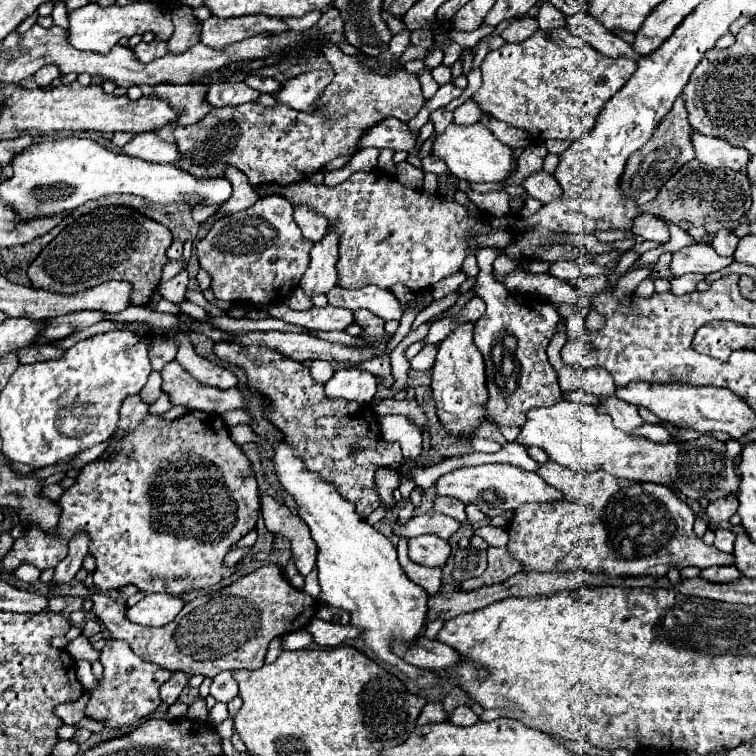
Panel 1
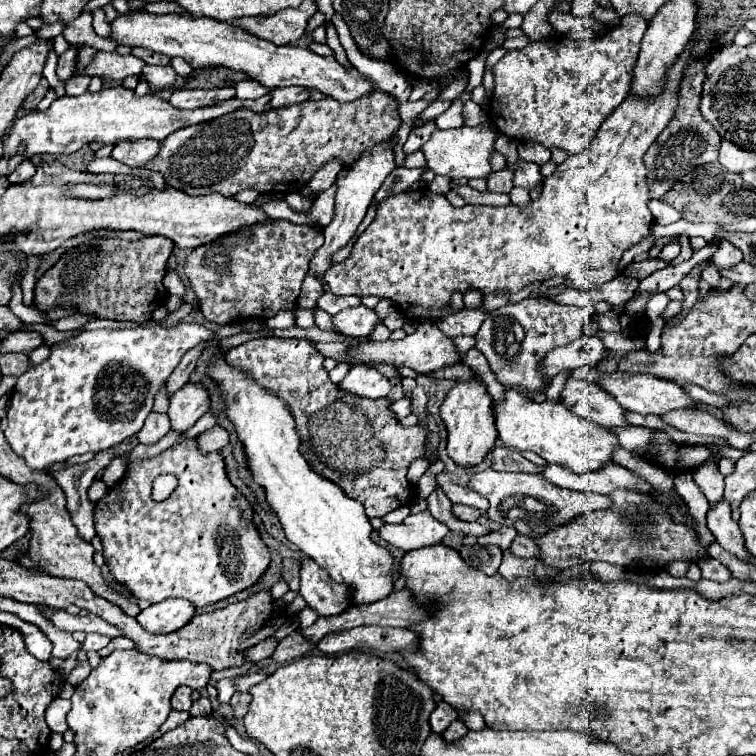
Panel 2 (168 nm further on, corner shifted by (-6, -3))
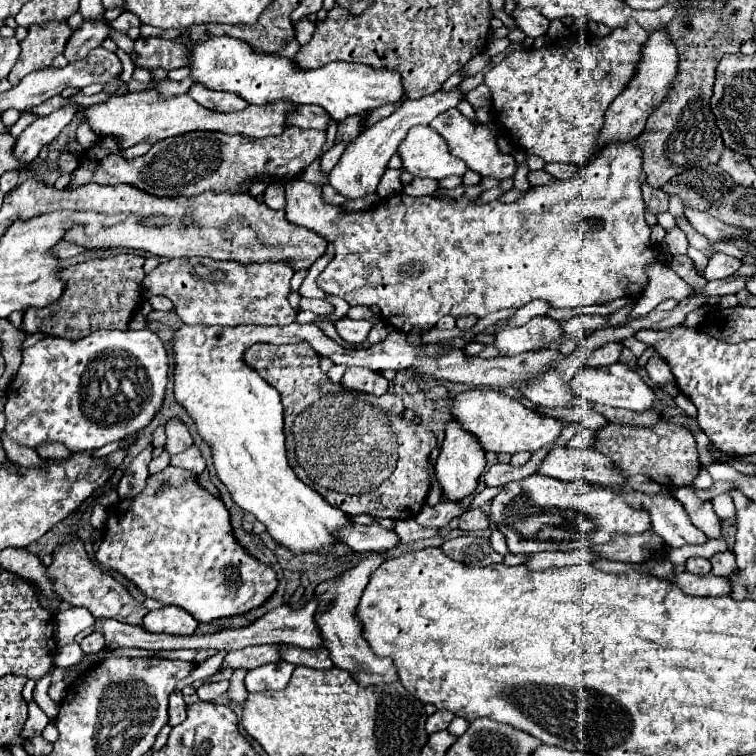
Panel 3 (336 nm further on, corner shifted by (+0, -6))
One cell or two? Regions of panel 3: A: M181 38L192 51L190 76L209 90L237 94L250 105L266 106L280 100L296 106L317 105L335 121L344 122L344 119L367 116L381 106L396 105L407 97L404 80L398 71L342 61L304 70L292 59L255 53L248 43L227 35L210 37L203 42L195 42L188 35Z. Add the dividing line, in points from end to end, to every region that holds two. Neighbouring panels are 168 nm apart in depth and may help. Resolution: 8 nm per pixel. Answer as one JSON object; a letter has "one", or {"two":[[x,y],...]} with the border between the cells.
{"A":"one"}

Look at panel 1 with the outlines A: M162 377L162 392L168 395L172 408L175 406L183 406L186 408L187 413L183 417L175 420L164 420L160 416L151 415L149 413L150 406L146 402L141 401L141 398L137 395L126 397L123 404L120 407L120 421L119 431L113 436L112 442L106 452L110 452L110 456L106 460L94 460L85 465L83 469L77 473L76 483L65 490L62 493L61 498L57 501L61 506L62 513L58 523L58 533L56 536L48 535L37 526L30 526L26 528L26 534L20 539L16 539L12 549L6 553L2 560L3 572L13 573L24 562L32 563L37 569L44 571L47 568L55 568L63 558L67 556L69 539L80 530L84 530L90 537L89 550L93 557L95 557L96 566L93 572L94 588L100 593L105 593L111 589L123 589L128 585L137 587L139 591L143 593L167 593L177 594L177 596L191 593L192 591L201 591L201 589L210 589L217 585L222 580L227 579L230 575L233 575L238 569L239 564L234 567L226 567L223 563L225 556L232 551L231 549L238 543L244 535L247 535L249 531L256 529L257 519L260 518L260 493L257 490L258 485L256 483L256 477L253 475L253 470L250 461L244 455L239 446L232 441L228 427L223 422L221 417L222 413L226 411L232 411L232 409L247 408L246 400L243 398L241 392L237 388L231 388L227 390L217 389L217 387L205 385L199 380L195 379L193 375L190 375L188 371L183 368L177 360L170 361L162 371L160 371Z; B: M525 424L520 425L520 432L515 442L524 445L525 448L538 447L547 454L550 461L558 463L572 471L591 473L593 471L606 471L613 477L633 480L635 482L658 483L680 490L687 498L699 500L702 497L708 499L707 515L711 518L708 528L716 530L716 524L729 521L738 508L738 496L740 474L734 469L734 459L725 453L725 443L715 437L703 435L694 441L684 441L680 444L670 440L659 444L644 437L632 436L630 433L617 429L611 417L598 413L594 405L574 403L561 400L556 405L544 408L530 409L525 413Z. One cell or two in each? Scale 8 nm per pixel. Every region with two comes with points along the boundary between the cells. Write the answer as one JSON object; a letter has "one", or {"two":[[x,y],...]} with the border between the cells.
{"A":{"two":[[187,412],[191,410],[204,410],[219,414]]},"B":{"two":[[736,493],[730,492],[709,502]]}}

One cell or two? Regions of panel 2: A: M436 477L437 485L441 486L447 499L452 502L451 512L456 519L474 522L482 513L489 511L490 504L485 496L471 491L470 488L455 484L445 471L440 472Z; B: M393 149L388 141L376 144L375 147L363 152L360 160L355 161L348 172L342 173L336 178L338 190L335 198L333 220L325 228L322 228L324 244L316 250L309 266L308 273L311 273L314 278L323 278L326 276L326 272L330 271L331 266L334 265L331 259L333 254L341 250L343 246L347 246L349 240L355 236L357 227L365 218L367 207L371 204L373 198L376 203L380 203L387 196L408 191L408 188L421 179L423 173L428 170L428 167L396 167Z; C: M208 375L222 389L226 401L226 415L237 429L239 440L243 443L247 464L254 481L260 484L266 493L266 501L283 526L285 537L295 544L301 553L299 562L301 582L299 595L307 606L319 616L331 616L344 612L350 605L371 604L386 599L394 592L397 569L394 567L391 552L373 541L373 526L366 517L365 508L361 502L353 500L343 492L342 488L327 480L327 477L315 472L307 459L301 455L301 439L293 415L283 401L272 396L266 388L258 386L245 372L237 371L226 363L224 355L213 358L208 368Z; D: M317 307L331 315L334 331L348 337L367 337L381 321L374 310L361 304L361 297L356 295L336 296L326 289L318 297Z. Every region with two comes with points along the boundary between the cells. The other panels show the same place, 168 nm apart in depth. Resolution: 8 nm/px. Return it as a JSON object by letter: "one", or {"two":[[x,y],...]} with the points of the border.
{"A":{"two":[[452,504],[462,503],[470,505],[482,512]]},"B":{"two":[[396,167],[386,176],[374,197]]},"C":{"two":[[301,554],[303,552],[309,555],[333,581],[347,588],[347,601],[350,604]]},"D":{"two":[[361,305],[346,307],[331,315]]}}

